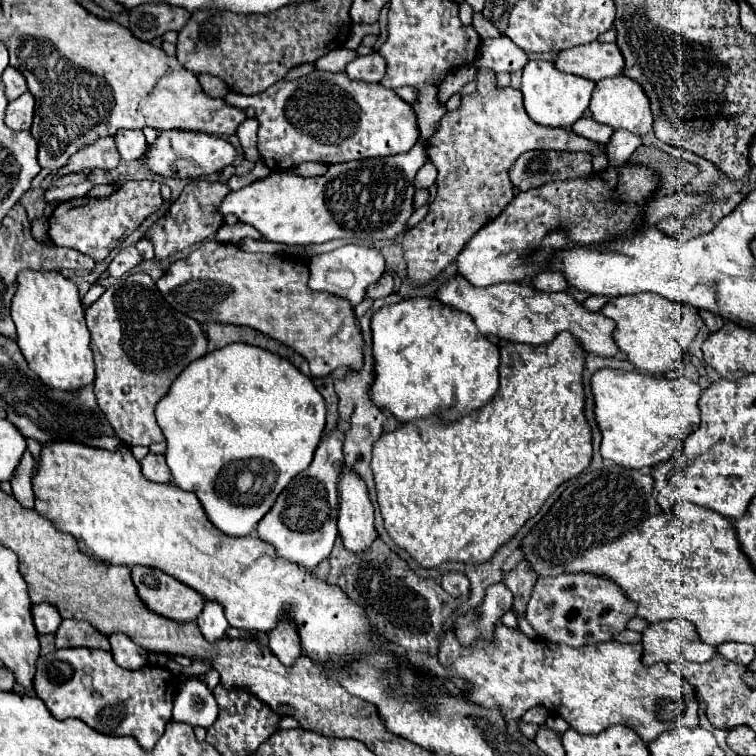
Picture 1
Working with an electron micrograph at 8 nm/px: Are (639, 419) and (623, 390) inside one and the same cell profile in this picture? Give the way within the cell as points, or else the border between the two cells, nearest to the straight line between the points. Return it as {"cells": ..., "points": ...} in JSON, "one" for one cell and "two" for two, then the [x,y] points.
{"cells":"one","points":[[627,412]]}

